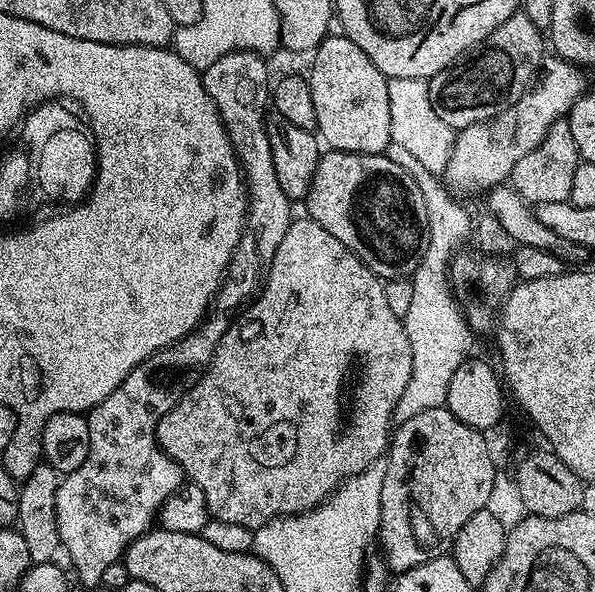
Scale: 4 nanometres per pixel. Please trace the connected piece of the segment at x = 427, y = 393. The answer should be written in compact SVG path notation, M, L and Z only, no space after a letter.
M391 141L384 152L393 162L400 164L412 180L416 180L416 188L420 188L424 196L424 208L428 208L428 248L424 252L424 260L420 260L420 268L416 268L412 276L412 305L408 307L404 319L408 344L412 348L412 378L408 380L408 388L404 388L404 396L400 396L394 409L394 422L399 423L416 416L416 412L428 412L428 408L445 406L452 375L460 364L471 357L473 350L470 349L474 346L475 335L450 289L450 260L461 247L458 245L466 237L471 237L472 215L444 189L439 175L428 172L407 149Z

